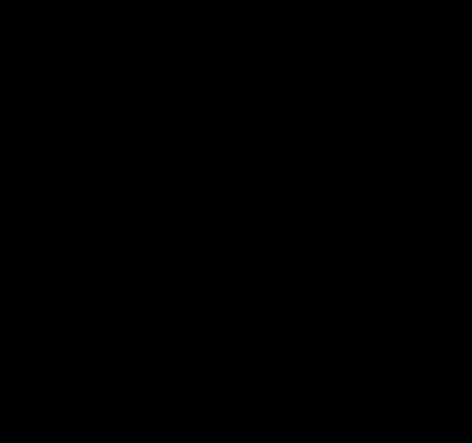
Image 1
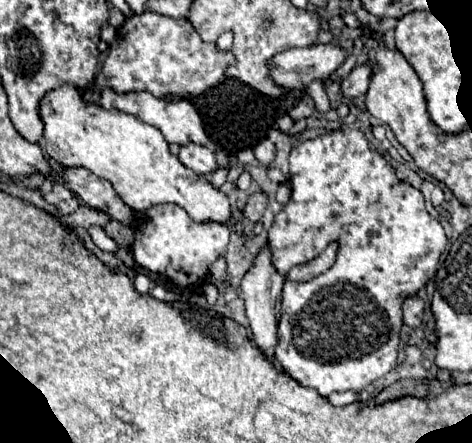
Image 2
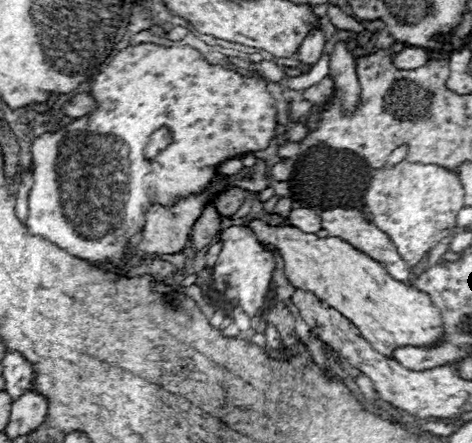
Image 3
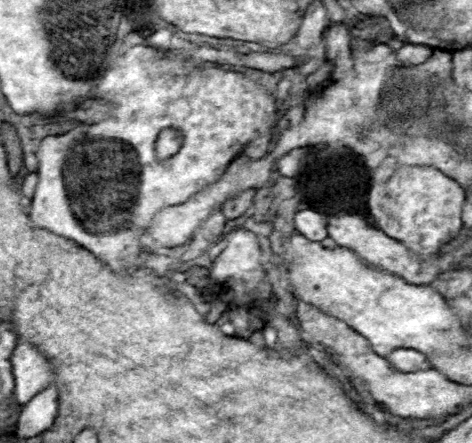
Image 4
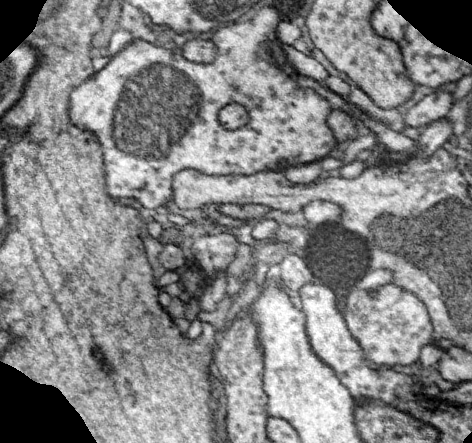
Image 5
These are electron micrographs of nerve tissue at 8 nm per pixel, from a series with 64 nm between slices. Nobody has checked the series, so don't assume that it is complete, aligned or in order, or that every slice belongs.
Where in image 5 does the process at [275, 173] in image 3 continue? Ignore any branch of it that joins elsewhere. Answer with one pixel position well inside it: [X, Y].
[323, 213]

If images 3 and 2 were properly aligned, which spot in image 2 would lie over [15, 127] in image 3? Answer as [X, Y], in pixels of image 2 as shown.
[418, 371]

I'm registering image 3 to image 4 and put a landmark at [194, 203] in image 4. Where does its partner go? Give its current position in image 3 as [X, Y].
[185, 202]

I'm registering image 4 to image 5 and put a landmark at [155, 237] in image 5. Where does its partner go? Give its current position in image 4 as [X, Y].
[182, 284]

